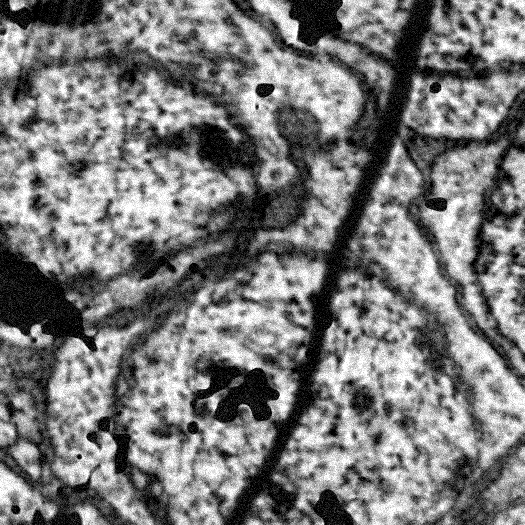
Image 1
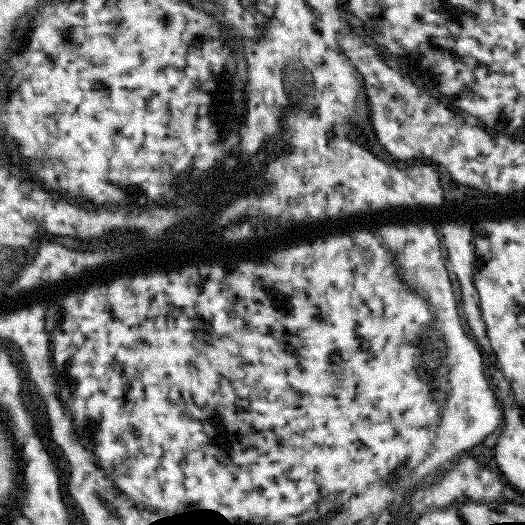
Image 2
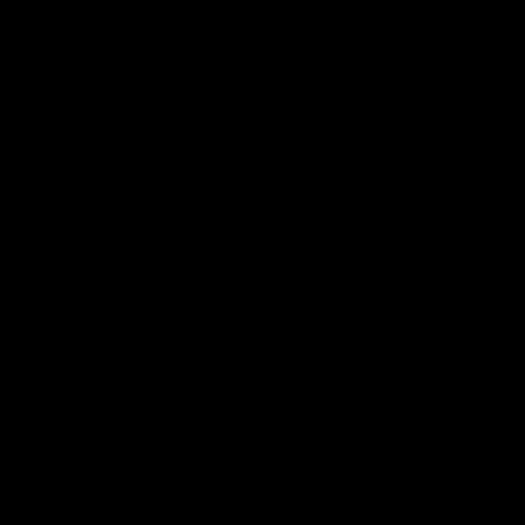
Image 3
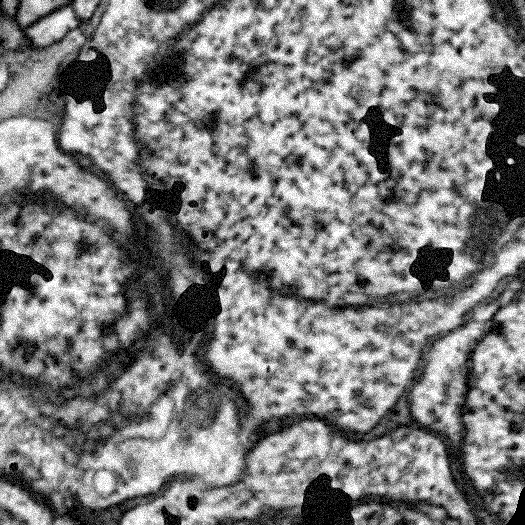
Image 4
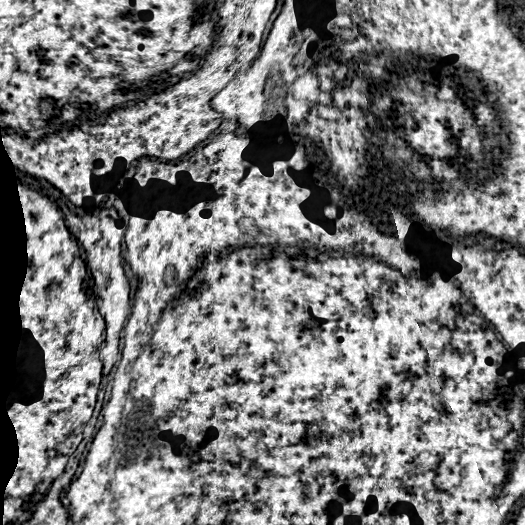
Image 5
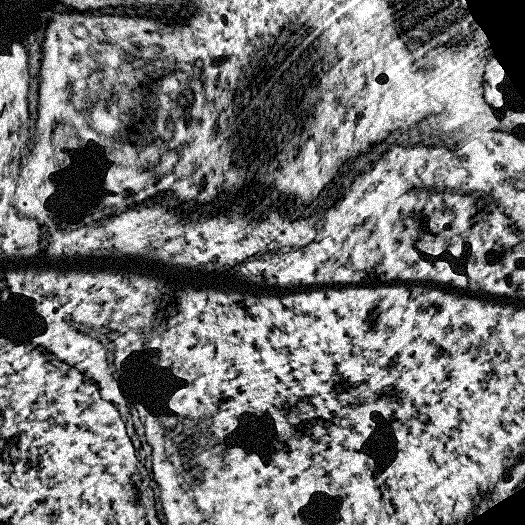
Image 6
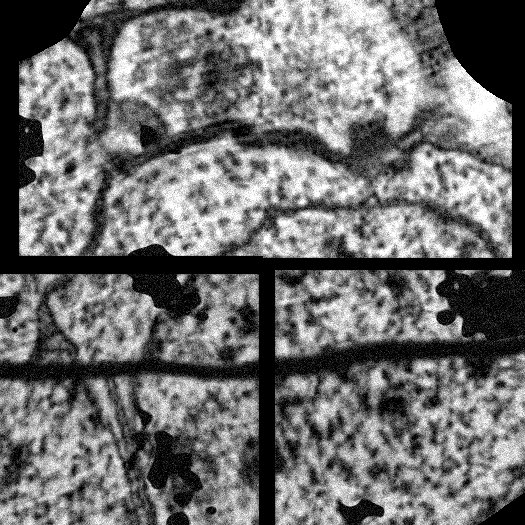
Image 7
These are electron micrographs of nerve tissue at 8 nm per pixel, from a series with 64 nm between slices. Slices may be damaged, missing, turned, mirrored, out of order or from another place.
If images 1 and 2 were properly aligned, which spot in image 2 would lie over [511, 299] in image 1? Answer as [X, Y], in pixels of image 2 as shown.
[509, 309]

